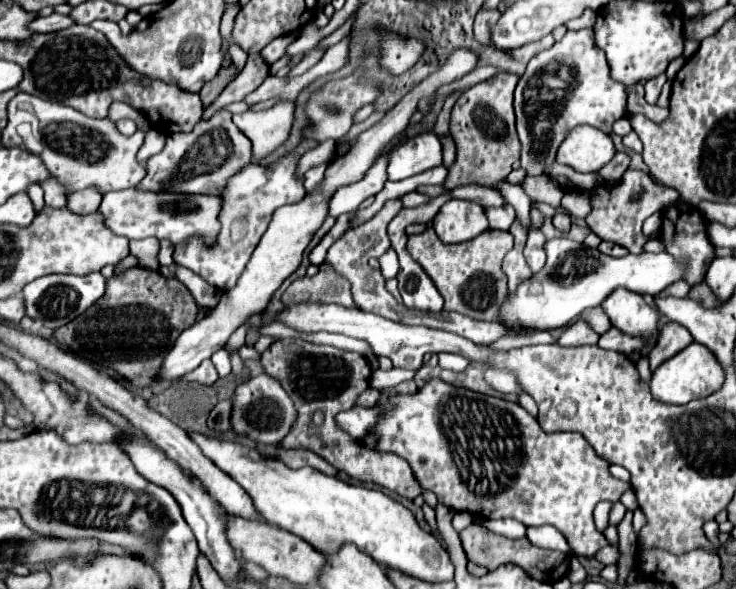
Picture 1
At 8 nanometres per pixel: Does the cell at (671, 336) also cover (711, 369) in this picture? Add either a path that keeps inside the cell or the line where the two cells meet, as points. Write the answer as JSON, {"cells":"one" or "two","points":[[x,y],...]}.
{"cells":"two","points":[[653,372],[664,361],[676,355],[676,353],[685,349],[694,341]]}

